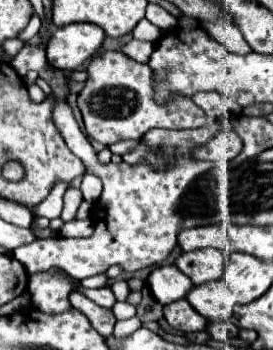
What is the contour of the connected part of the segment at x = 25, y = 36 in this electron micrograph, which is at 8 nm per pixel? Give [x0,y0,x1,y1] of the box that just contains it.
[18,16,40,42]

